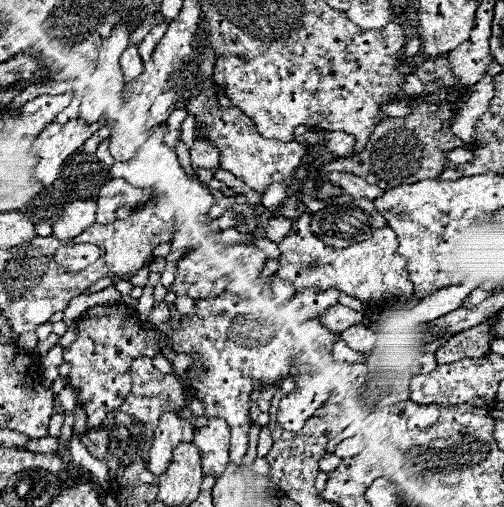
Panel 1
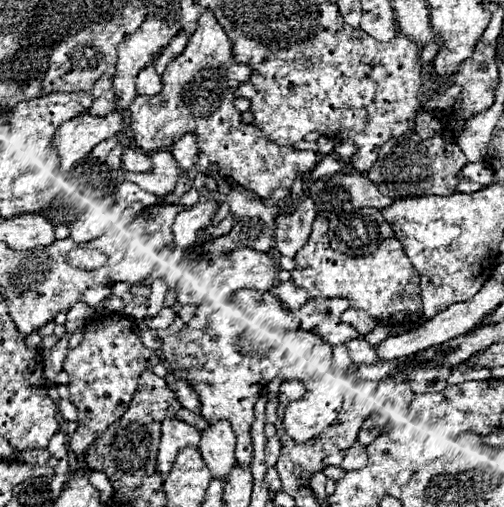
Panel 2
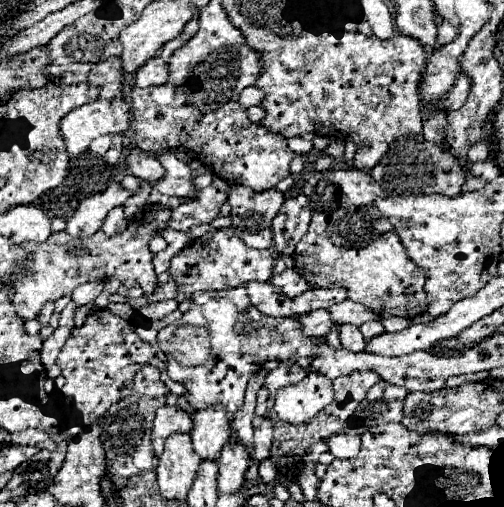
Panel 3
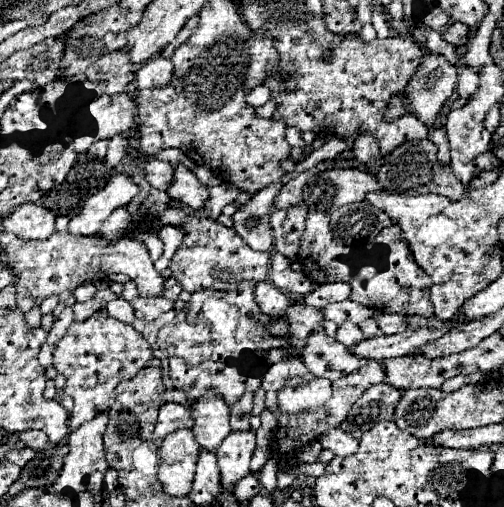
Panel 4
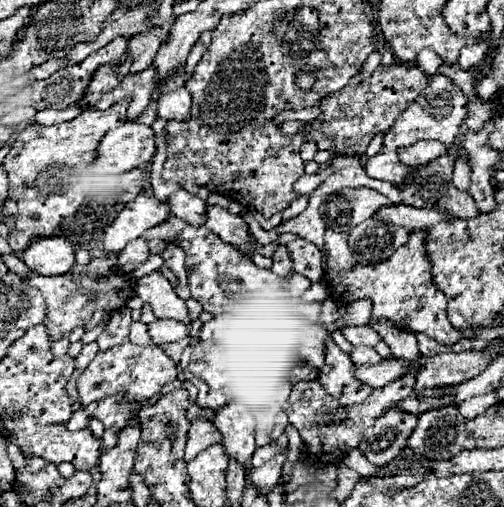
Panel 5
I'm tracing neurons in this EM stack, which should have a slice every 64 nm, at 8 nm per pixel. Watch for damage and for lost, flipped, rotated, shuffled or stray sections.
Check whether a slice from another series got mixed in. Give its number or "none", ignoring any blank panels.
none

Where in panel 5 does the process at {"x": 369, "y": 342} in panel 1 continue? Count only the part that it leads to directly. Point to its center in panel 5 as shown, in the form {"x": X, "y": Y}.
{"x": 360, "y": 355}

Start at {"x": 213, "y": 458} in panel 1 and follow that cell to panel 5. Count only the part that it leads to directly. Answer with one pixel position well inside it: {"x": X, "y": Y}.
{"x": 237, "y": 422}

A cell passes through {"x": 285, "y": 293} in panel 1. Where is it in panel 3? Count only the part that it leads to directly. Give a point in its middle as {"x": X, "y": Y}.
{"x": 290, "y": 283}

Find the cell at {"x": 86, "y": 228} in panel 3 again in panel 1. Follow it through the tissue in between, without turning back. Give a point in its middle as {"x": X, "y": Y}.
{"x": 81, "y": 215}

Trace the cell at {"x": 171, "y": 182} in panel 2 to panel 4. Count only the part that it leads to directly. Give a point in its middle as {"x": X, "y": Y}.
{"x": 186, "y": 187}

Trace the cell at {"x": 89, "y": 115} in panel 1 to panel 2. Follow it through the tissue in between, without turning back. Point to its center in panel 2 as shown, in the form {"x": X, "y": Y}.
{"x": 105, "y": 102}

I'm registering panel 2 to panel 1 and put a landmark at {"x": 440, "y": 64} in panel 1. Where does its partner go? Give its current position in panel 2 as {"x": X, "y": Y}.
{"x": 448, "y": 79}

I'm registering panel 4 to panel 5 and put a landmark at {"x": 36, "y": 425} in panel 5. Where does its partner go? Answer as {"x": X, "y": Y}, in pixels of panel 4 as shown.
{"x": 8, "y": 392}

